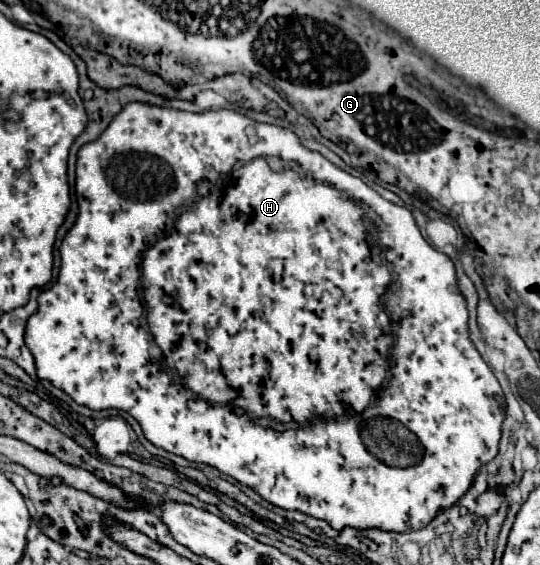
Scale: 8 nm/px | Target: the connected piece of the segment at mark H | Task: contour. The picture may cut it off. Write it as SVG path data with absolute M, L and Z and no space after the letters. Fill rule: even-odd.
M131 102L129 106L125 106L125 110L121 110L121 114L117 114L117 118L113 118L113 126L109 126L109 130L105 130L105 134L101 134L101 138L97 142L89 142L89 146L83 146L79 150L75 190L77 190L77 200L79 200L79 216L77 216L75 226L67 232L67 236L59 248L59 252L61 252L59 278L57 278L55 286L41 290L41 294L37 298L39 310L27 322L25 344L29 346L31 354L35 356L37 376L41 380L49 380L55 388L69 394L77 404L87 406L89 410L105 410L105 408L123 410L141 424L145 438L151 444L155 444L157 448L183 456L185 460L191 460L191 462L209 464L209 466L217 468L219 472L235 478L243 486L253 488L263 500L267 500L279 508L285 508L285 510L299 510L313 518L321 518L335 530L341 530L345 526L351 526L357 530L379 528L379 530L393 530L393 532L419 530L435 518L439 508L449 508L455 502L459 502L459 498L471 486L477 470L485 462L495 458L499 438L501 438L501 424L505 418L503 392L501 392L501 386L499 386L497 378L493 376L491 368L483 362L483 358L473 348L473 344L467 336L467 306L465 306L463 294L457 290L453 262L443 252L437 252L431 244L427 244L427 240L421 236L421 232L413 220L413 214L407 208L387 202L375 190L371 190L363 180L351 176L345 170L339 170L329 160L325 160L319 152L313 152L313 150L307 150L305 146L301 146L299 138L291 130L253 122L251 118L247 118L235 110L193 114L193 112L165 110L159 106L145 106L141 102ZM247 126L253 126L257 130L255 144L251 144L245 134ZM265 158L281 158L283 162L297 162L301 166L301 170L307 174L307 178L299 176L293 170L283 170L283 174L273 172ZM237 162L241 162L245 166L241 166L233 172L229 194L221 188L215 188L213 194L209 194L197 202L199 186L203 182L217 182L221 176L229 174ZM349 198L353 198L355 202L363 202L361 206L369 206L369 210L373 210L373 214L377 218L381 218L375 224L375 228L377 228L375 232L377 232L377 242L383 248L383 258L387 260L389 268L385 266L385 260L379 254L375 254L371 248L375 238L371 238L365 230L363 208ZM179 212L183 212L183 214L177 218L171 236L167 236L169 216L175 216ZM141 256L143 256L143 282L145 282L143 298L149 306L147 322L155 336L157 346L165 354L167 368L163 366L163 362L151 358L151 354L149 354L149 348L153 342L151 332L141 324L143 314L145 314L141 292L139 292L141 290L141 274L139 274ZM389 318L397 324L395 332L393 332L395 342L393 342L391 350L389 350L389 342L391 342ZM385 354L389 354L391 374L389 374L389 370L385 370ZM169 370L177 372L183 378L183 382L199 398L205 398L207 401L189 400L187 390L183 388L181 382L177 384L173 380L173 374ZM385 374L389 374L389 382L383 384L375 406L369 406L371 400L375 398L373 386L381 386L381 382L385 380ZM225 406L231 406L235 412L253 414L255 418L267 416L267 418L283 422L283 424L289 424L293 420L301 426L285 430L285 432L277 432L277 430L257 424L253 418L249 418L245 414L239 416L231 408L225 408Z

